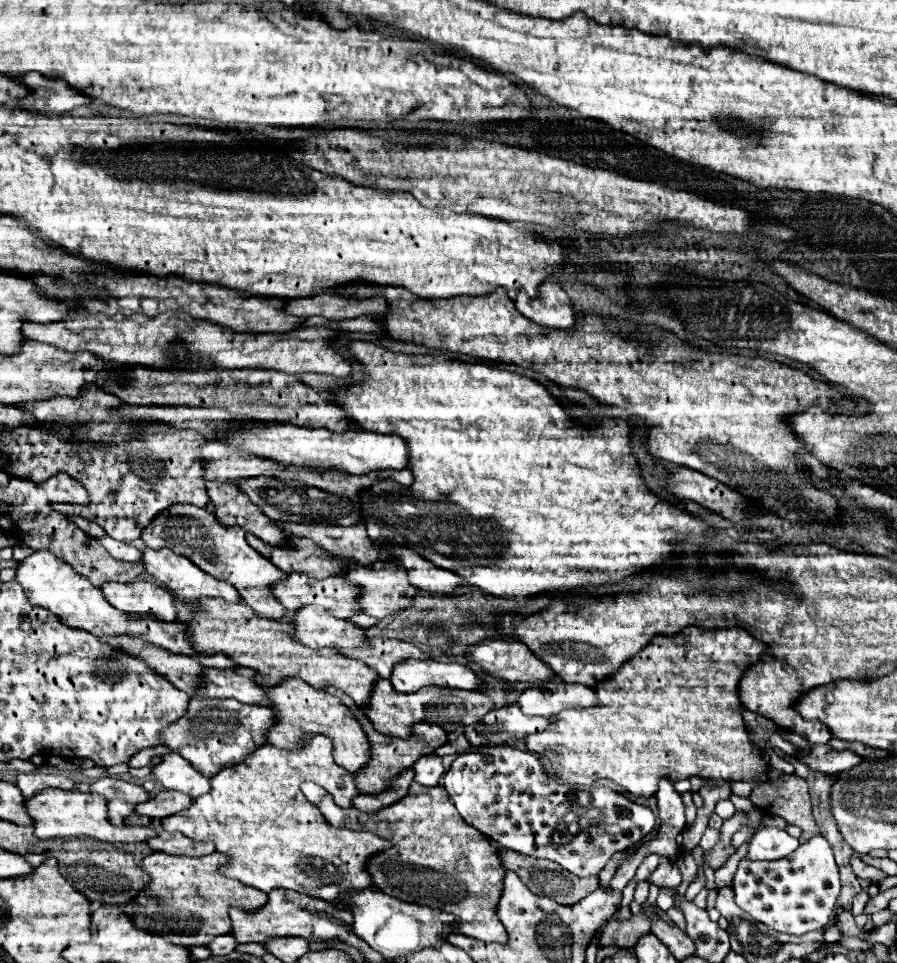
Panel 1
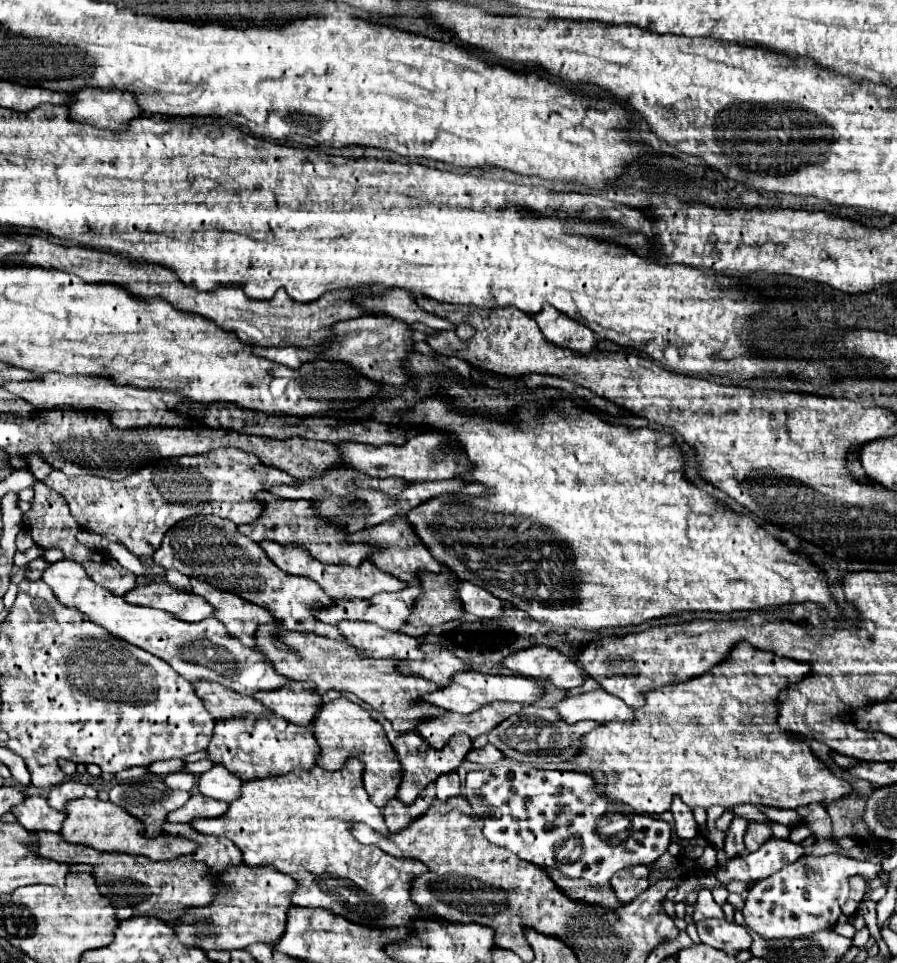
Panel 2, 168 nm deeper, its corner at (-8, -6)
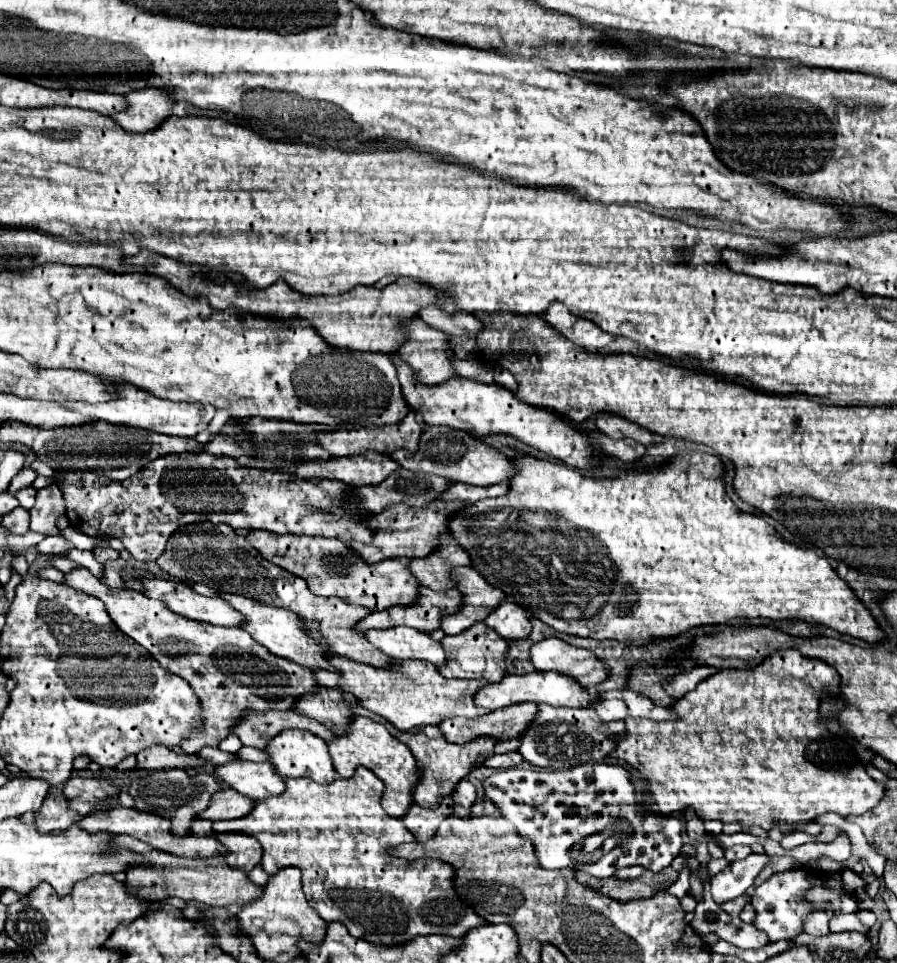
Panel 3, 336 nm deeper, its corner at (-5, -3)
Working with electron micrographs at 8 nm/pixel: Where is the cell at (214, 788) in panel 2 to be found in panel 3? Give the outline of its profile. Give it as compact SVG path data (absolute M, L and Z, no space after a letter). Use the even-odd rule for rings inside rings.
M230 761L226 765L218 765L214 769L214 777L250 799L266 799L266 795L282 793L282 777L274 775L274 769L266 761Z

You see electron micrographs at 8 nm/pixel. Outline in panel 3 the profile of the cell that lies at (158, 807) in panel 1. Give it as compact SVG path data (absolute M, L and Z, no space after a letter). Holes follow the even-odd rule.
M220 789L212 795L210 805L206 811L200 813L202 819L218 821L218 819L238 819L242 815L250 813L250 803L252 799L246 799L244 795L238 795L236 791L230 789Z

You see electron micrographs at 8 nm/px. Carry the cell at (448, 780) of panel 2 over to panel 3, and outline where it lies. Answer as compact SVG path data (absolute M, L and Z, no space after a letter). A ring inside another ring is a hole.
M468 779L456 783L452 791L452 811L456 815L470 815L470 805L476 801L476 789Z

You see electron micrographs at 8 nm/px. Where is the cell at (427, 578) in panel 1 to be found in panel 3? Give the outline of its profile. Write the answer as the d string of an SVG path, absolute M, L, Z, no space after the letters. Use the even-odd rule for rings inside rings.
M502 601L494 613L490 613L484 623L490 625L498 635L502 637L528 637L530 633L530 621L528 621L528 611L524 611L520 605L510 603L510 601Z

